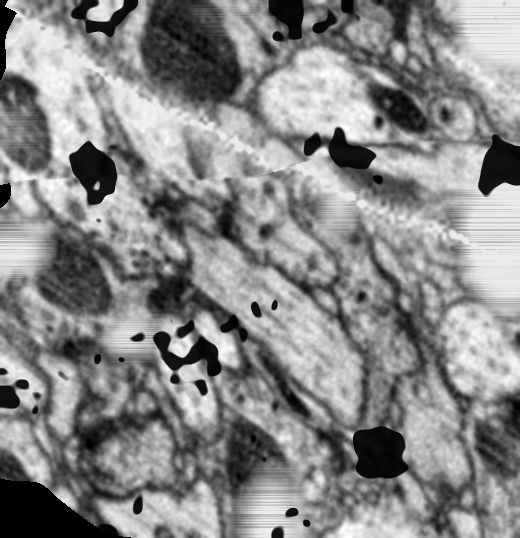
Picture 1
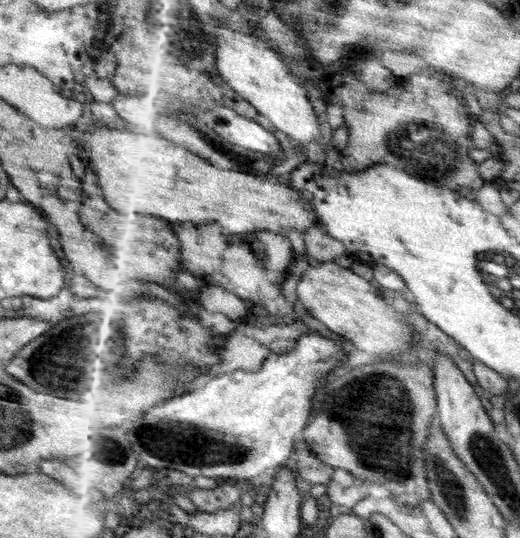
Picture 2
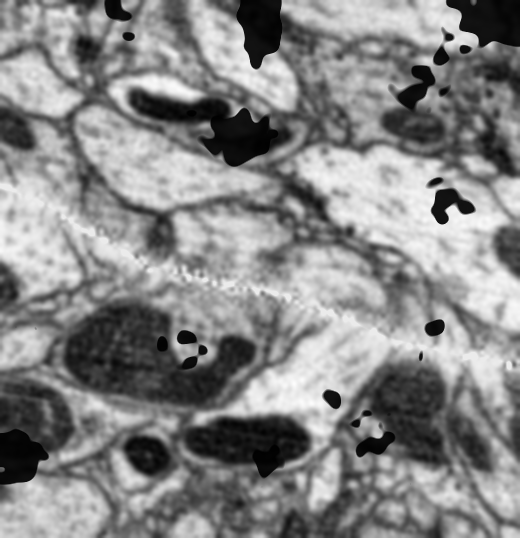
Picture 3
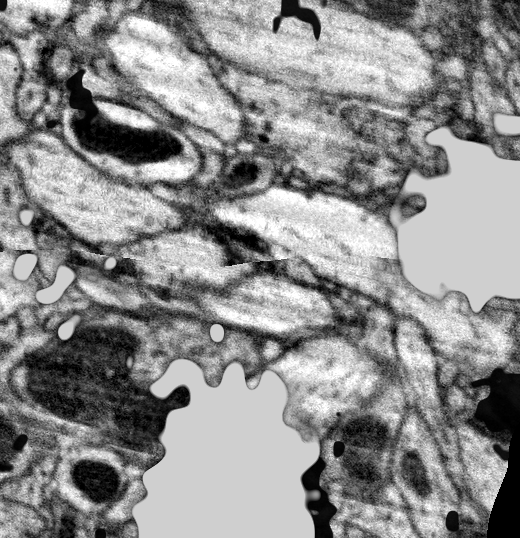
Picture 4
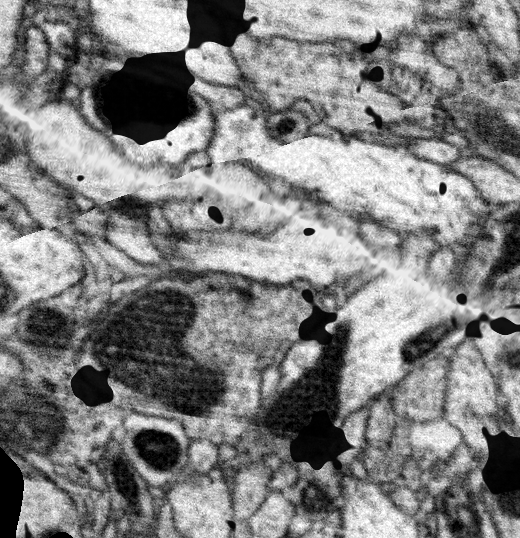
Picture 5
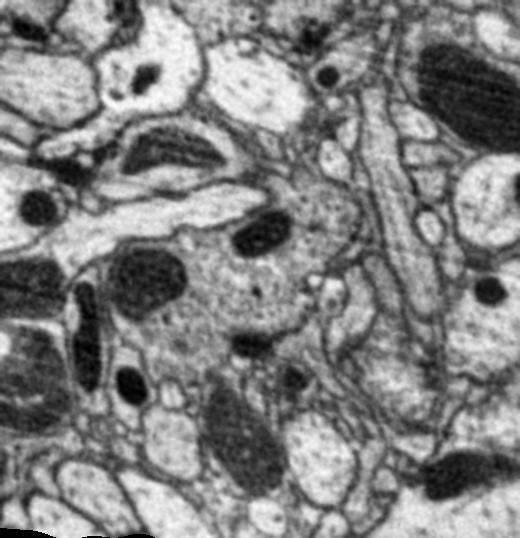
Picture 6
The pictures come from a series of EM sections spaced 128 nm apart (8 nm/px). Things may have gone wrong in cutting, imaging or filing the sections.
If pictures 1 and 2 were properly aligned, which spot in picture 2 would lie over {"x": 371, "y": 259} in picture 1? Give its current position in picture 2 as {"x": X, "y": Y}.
{"x": 161, "y": 282}

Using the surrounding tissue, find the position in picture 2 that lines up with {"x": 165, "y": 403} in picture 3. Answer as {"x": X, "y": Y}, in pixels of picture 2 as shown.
{"x": 130, "y": 401}

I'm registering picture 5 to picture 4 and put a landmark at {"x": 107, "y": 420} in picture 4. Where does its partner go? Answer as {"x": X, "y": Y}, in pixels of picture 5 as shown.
{"x": 166, "y": 388}

